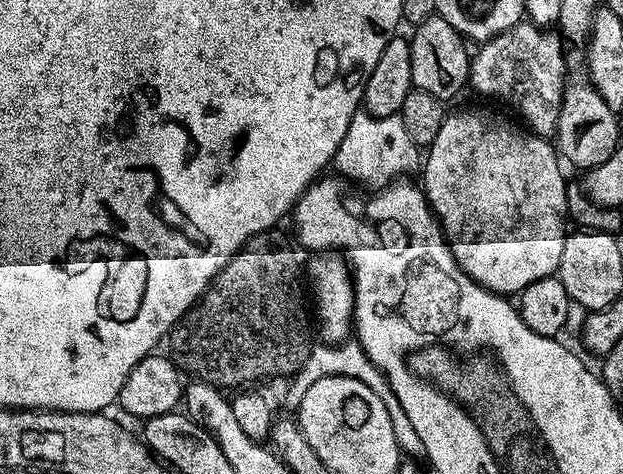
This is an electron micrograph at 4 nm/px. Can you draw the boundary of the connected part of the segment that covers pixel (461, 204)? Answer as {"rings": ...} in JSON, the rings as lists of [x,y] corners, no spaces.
{"rings":[[[451,111],[445,115],[444,123],[438,130],[437,137],[426,148],[425,162],[421,167],[421,176],[423,175],[421,190],[427,196],[427,202],[431,210],[435,212],[435,218],[439,220],[439,225],[443,229],[443,238],[450,245],[457,265],[470,279],[477,281],[485,289],[504,297],[518,296],[519,292],[525,290],[529,285],[533,285],[533,281],[541,281],[545,277],[555,275],[558,272],[561,249],[565,238],[563,223],[565,224],[567,219],[568,180],[563,179],[563,171],[559,168],[561,159],[556,148],[544,136],[536,135],[534,131],[524,129],[518,122],[515,123],[510,123],[507,119],[494,119],[491,115],[478,115],[475,111]]]}

